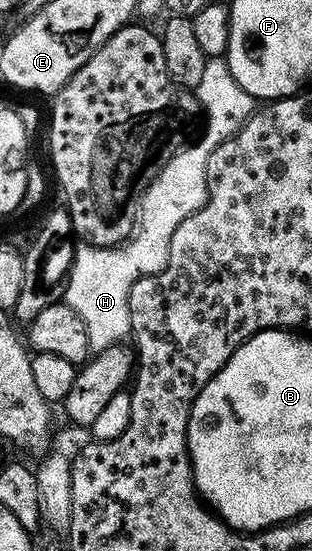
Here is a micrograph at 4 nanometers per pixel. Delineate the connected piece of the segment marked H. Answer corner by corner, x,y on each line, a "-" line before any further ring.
208,58
205,64
205,76
201,76
201,84
197,88
197,102
203,110
207,113
207,131
200,136
199,142
195,142
184,145
180,148
174,156
165,164
165,168
161,171
157,177
153,180
153,184
149,184
149,188
145,192
143,197
143,203
139,209
139,221
136,225
134,234
123,243
122,246
88,246
86,244
79,245
80,247
75,252
75,259
71,262
71,275
68,276
67,282
65,278
65,301
69,308
73,308
73,312
77,312
77,316
81,316
81,320
85,320
85,328
89,332
89,344
91,345
92,351
98,352
109,348
110,346
120,345
131,333
131,317
129,316
129,292
133,288
133,284
138,278
144,278
146,274
156,274
161,272
165,268
167,263
167,257
169,256
169,244
171,243
171,237
173,232
177,232
177,224
181,224
181,220
185,220
195,210
199,210
205,204
207,199
207,165
209,164
209,156
215,151
216,147
220,146
221,143
234,136
236,132
241,129
247,122
247,117
255,113
257,109
257,100
249,92
245,92
241,88
241,84
237,84
237,80
233,80
233,76
229,72
226,61
223,58

